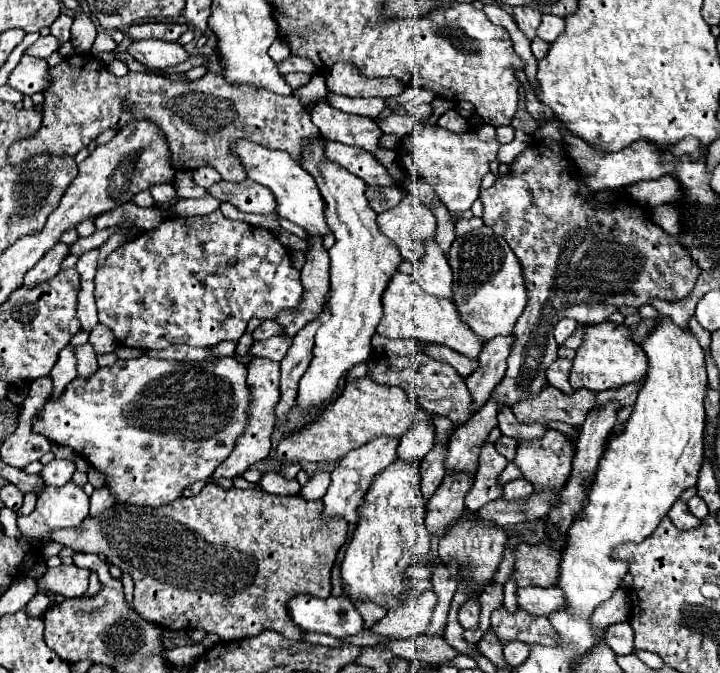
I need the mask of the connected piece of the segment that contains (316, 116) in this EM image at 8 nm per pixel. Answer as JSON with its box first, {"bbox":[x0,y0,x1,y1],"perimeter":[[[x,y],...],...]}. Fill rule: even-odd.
{"bbox":[310,102,404,182],"perimeter":[[[318,102],[312,108],[310,116],[326,140],[360,146],[360,148],[376,154],[376,158],[388,168],[388,172],[392,172],[392,176],[398,182],[404,180],[404,174],[398,168],[398,152],[378,146],[378,138],[380,138],[382,130],[374,124],[372,118],[352,116],[352,114],[334,110],[326,102]]]}

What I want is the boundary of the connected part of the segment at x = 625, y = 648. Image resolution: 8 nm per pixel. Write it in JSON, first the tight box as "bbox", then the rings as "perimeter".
{"bbox":[604,622,634,654],"perimeter":[[[628,622],[612,624],[608,628],[604,640],[616,654],[632,654],[634,652],[634,632]]]}

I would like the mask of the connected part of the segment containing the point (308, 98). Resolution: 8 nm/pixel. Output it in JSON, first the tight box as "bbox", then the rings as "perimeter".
{"bbox":[294,76,328,106],"perimeter":[[[314,76],[304,88],[294,90],[294,96],[298,96],[298,98],[308,106],[310,102],[316,102],[316,100],[320,100],[322,96],[326,96],[326,92],[328,92],[328,88],[326,88],[326,78],[324,78],[324,76]]]}

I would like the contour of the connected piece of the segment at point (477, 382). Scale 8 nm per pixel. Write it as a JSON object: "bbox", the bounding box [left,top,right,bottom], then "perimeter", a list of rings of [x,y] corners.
{"bbox":[466,336,514,412],"perimeter":[[[496,336],[492,338],[478,356],[480,368],[476,374],[466,378],[466,386],[472,394],[472,412],[480,410],[482,404],[490,398],[494,386],[504,378],[506,358],[510,354],[514,336]]]}

